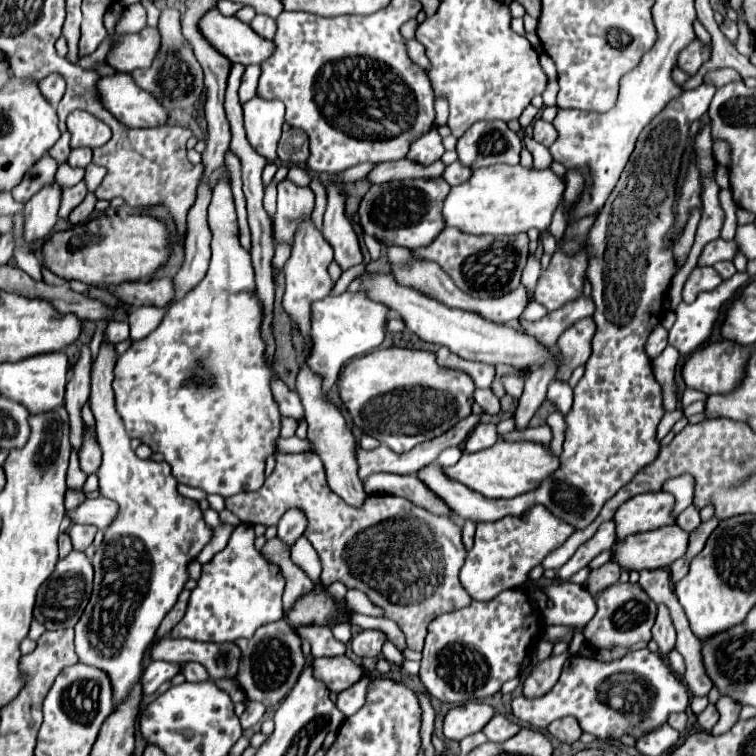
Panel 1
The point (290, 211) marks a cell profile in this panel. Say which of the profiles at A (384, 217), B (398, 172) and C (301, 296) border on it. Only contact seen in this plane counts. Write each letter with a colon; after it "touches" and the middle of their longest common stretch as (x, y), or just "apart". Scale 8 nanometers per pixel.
A: apart
B: apart
C: touches (297, 227)

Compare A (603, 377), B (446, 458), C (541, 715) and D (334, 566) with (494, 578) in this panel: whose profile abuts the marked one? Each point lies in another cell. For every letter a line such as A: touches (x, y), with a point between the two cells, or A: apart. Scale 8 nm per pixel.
A: touches (528, 511)
B: apart
C: apart
D: touches (460, 580)

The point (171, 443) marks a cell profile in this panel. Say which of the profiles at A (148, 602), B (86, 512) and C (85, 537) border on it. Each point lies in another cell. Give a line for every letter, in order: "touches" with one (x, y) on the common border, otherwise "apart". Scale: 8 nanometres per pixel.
A: touches (114, 401)
B: apart
C: apart

